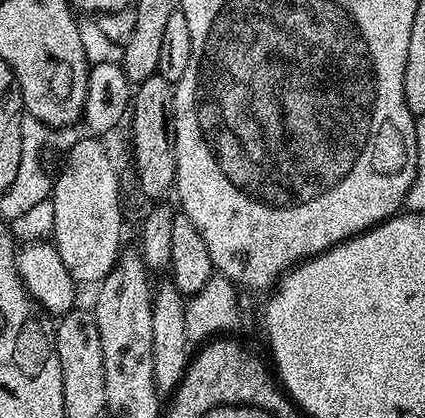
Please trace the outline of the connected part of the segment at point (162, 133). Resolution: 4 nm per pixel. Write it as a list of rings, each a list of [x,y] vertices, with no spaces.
[[[160,75],[140,82],[132,92],[132,107],[128,113],[128,125],[134,135],[134,168],[138,171],[138,184],[150,202],[162,202],[176,188],[176,134],[174,133],[174,84]]]

